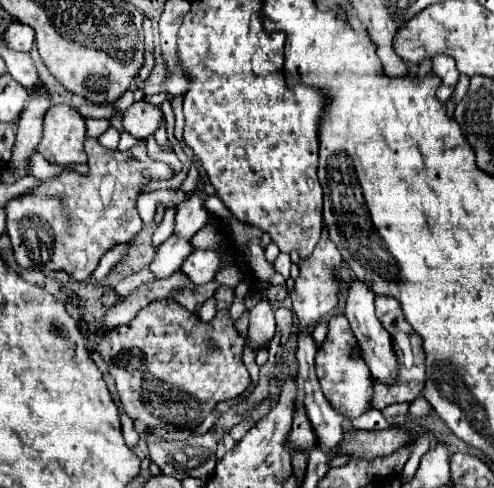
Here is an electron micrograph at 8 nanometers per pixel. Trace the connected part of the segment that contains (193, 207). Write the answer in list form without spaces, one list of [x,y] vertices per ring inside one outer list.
[[[199,181],[197,185],[197,193],[191,195],[189,201],[181,203],[177,207],[177,215],[175,215],[175,235],[181,237],[181,239],[191,239],[205,223],[207,223],[207,209],[205,209],[205,189],[203,189],[203,183]]]

